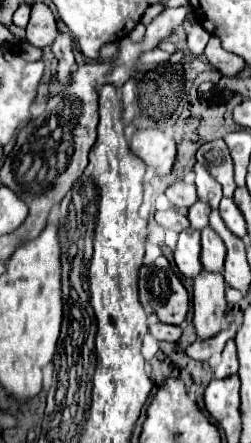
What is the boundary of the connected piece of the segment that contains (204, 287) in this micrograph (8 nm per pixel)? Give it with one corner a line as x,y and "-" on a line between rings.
201,270
193,282
193,326
197,338
215,336
225,320
225,280
221,272

